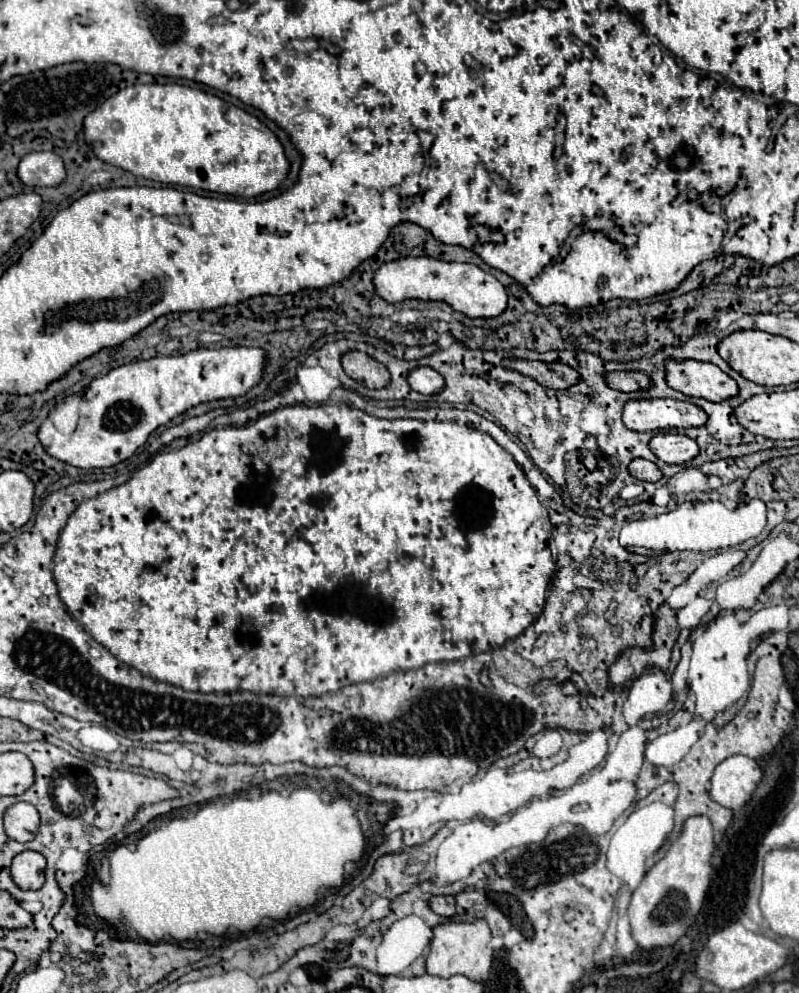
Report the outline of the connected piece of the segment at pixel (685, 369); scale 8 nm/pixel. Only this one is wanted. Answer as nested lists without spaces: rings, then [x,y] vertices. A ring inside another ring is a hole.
[[[675,360],[665,362],[667,386],[687,396],[699,396],[711,402],[721,402],[737,394],[737,384],[719,366],[699,360]]]

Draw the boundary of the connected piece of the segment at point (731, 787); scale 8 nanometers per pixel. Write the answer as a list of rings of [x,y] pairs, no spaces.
[[[733,754],[715,768],[709,794],[721,806],[739,810],[751,798],[761,778],[763,770],[753,758]]]

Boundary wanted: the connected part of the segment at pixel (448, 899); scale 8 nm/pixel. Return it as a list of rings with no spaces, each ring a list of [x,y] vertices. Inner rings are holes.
[[[431,896],[429,906],[435,914],[441,914],[441,916],[453,916],[457,912],[457,904],[453,896]]]

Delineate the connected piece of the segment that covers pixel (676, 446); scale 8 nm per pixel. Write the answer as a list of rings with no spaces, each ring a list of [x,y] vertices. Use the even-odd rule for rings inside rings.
[[[677,432],[655,434],[649,442],[649,448],[661,462],[667,464],[685,464],[699,454],[697,444],[689,436]]]

